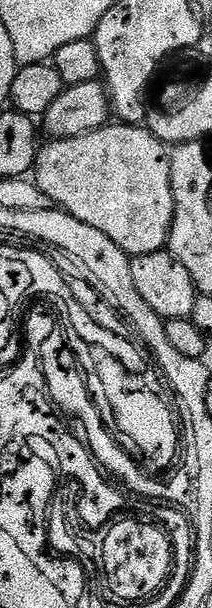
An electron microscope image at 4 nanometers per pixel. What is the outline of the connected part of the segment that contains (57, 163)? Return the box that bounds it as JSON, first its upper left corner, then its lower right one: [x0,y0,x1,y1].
[35,125,173,257]

